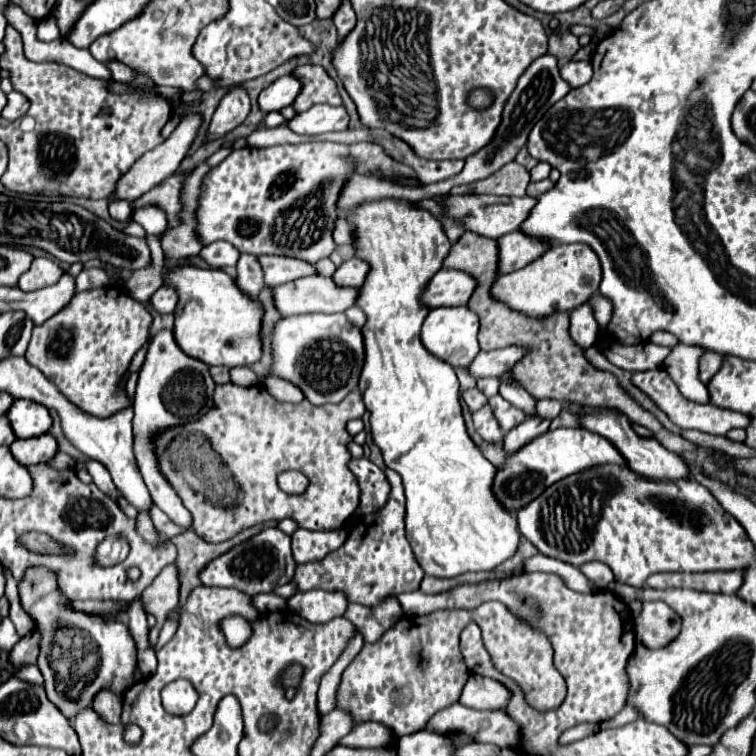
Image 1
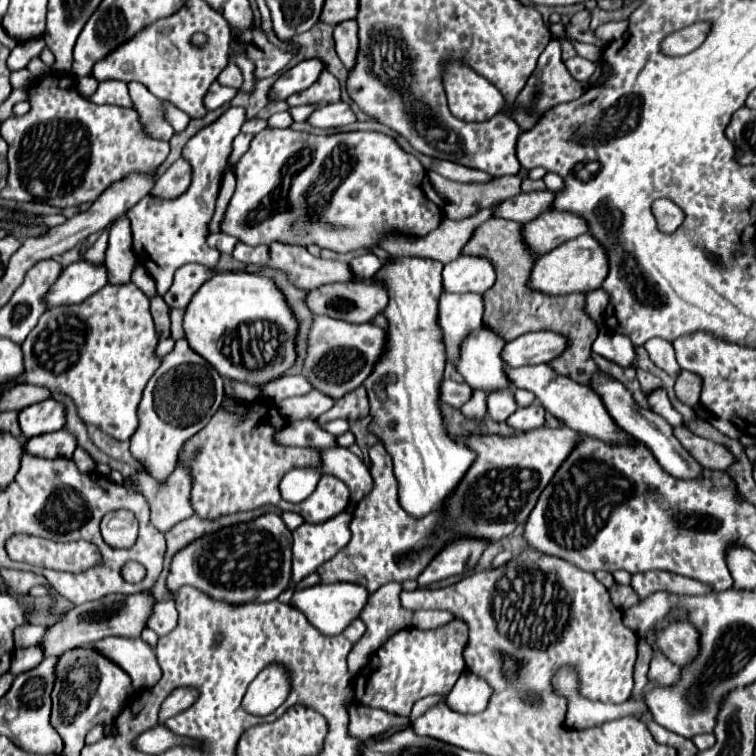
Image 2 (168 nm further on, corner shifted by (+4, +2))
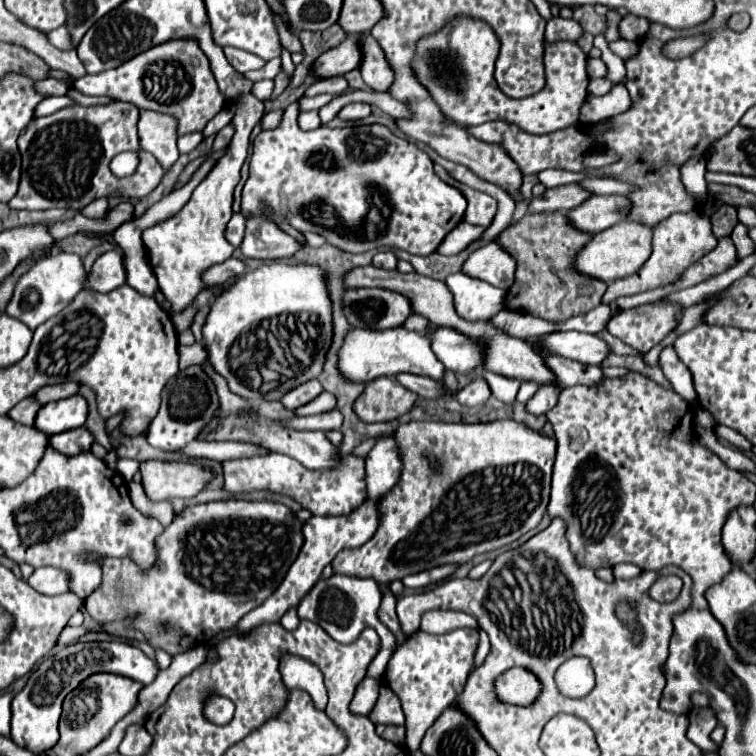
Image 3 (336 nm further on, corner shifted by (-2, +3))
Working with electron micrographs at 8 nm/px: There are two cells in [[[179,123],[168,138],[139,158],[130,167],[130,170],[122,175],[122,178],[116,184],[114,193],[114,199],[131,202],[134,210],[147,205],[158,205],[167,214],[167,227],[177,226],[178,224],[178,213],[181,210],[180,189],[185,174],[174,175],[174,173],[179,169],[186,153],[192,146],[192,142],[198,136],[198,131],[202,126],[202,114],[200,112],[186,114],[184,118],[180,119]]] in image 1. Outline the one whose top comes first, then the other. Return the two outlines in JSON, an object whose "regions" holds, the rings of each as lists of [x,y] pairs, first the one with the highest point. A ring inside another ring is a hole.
{"regions":[[[[200,112],[186,114],[184,118],[180,119],[179,123],[168,138],[164,139],[160,145],[154,147],[148,151],[147,154],[139,158],[138,161],[130,167],[130,170],[127,170],[126,174],[122,175],[122,178],[119,179],[115,187],[114,199],[133,203],[136,199],[146,194],[146,192],[166,180],[166,178],[174,175],[185,159],[186,153],[190,150],[192,142],[194,142],[196,136],[198,136],[198,131],[200,130],[200,126],[202,126],[202,114],[200,114]]],[[[185,174],[173,175],[166,178],[158,186],[152,188],[136,199],[132,205],[133,209],[141,209],[147,205],[158,205],[167,214],[167,227],[177,226],[178,213],[181,210],[180,205],[180,189],[184,180]]]]}

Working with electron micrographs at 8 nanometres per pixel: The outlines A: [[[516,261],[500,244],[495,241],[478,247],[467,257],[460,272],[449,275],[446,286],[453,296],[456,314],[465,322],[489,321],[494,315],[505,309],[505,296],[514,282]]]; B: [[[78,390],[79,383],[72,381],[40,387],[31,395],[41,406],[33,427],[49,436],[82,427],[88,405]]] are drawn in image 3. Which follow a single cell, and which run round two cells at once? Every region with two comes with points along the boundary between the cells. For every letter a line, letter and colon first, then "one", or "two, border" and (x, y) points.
A: two, border (460, 272), (471, 278), (480, 278), (505, 292)
B: two, border (76, 394), (59, 398), (41, 406)

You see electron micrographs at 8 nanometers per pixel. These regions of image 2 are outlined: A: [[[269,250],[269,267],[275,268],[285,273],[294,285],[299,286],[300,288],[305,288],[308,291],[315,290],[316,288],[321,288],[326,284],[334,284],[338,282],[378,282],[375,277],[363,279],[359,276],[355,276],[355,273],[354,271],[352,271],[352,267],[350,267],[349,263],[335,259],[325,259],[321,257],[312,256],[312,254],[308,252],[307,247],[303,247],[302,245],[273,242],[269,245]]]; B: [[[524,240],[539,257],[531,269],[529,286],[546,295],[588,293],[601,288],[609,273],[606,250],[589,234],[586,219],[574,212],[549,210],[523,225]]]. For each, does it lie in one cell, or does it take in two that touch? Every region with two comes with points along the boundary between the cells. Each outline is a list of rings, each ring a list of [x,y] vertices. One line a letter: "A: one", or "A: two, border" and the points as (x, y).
A: one
B: two, border (588, 233), (582, 233), (567, 239), (539, 256)

